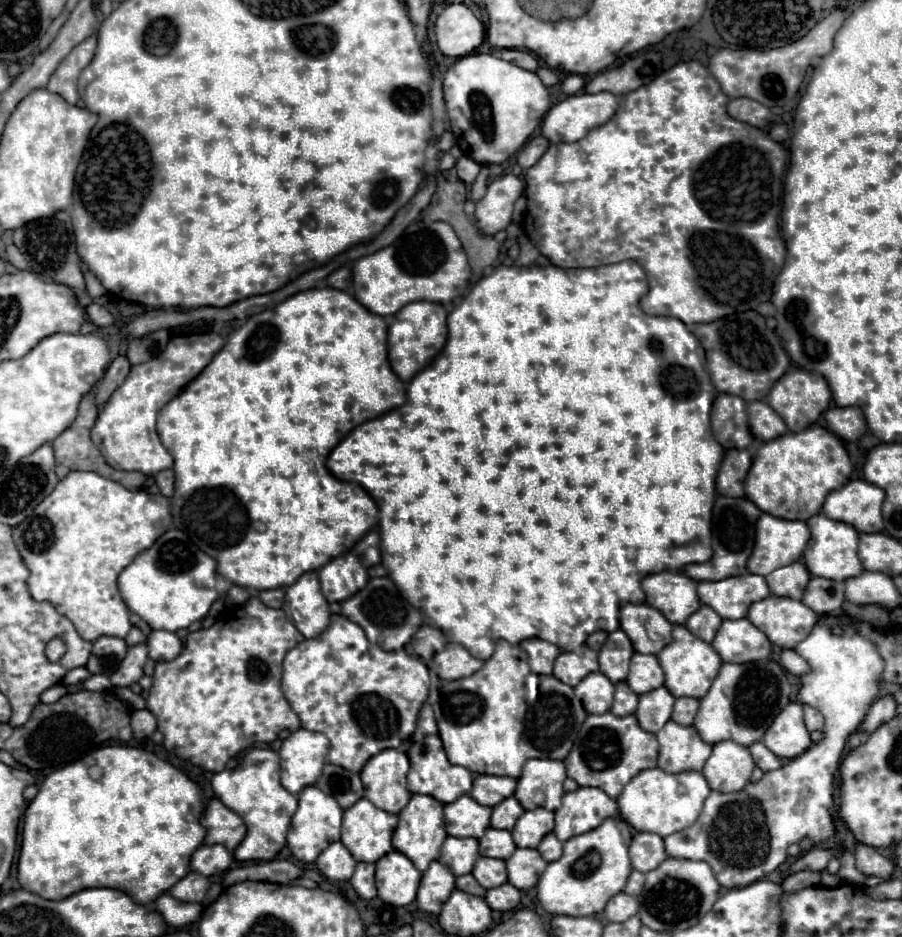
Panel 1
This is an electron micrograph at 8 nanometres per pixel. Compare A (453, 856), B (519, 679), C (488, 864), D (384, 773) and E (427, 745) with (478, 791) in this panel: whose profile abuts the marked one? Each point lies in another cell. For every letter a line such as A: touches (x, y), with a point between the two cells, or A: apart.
A: apart
B: touches (496, 775)
C: apart
D: apart
E: touches (471, 784)

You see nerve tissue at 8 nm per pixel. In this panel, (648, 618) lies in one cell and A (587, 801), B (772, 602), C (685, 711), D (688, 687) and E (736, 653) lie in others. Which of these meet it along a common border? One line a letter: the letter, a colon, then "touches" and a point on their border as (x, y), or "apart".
A: apart
B: apart
C: apart
D: touches (669, 642)
E: apart

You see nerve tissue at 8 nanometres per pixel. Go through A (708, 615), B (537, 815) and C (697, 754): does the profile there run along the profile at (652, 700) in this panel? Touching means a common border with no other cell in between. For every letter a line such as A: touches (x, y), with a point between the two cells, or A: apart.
A: apart
B: apart
C: touches (663, 725)

